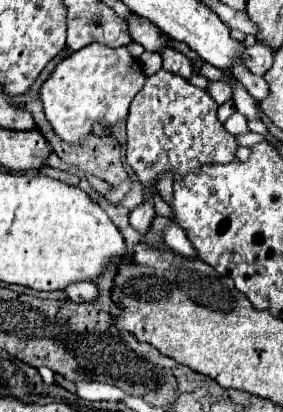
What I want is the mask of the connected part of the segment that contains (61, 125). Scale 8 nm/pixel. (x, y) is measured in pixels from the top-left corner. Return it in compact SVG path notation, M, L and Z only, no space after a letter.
M96 42L64 58L42 84L40 96L54 132L64 142L80 142L92 134L92 126L96 122L114 126L126 118L130 102L144 86L144 80L146 74L126 48L108 48Z

